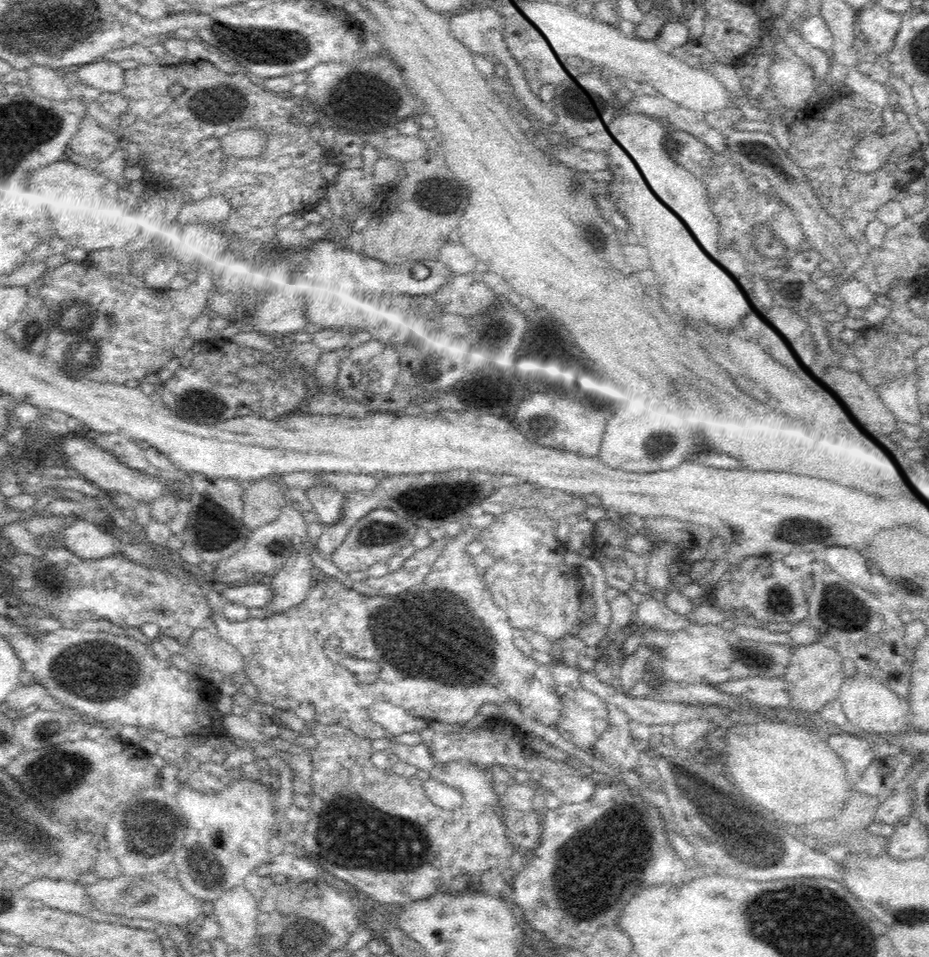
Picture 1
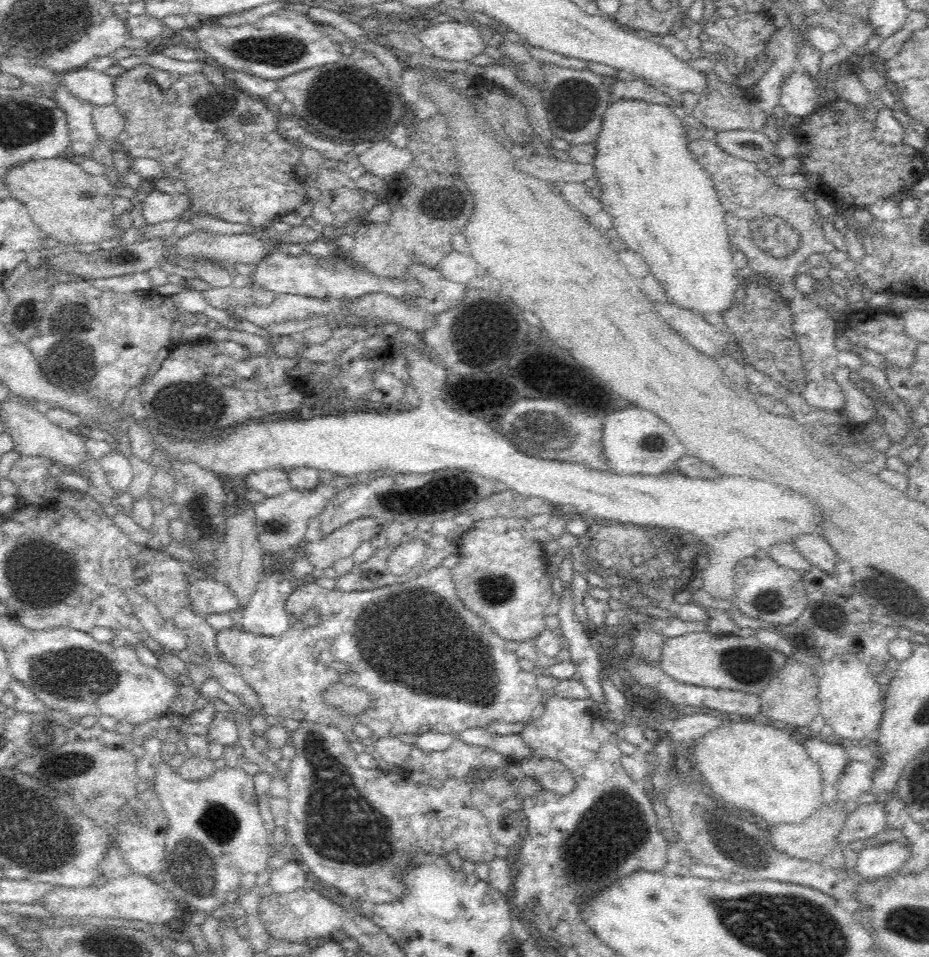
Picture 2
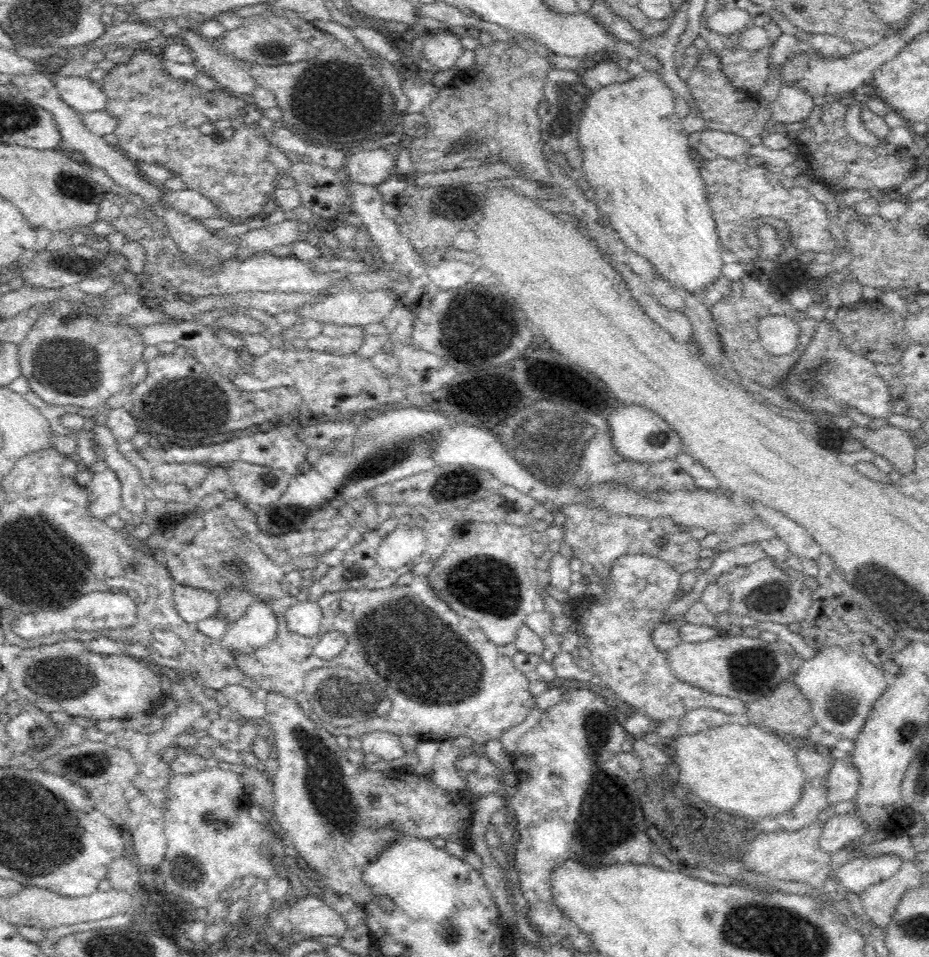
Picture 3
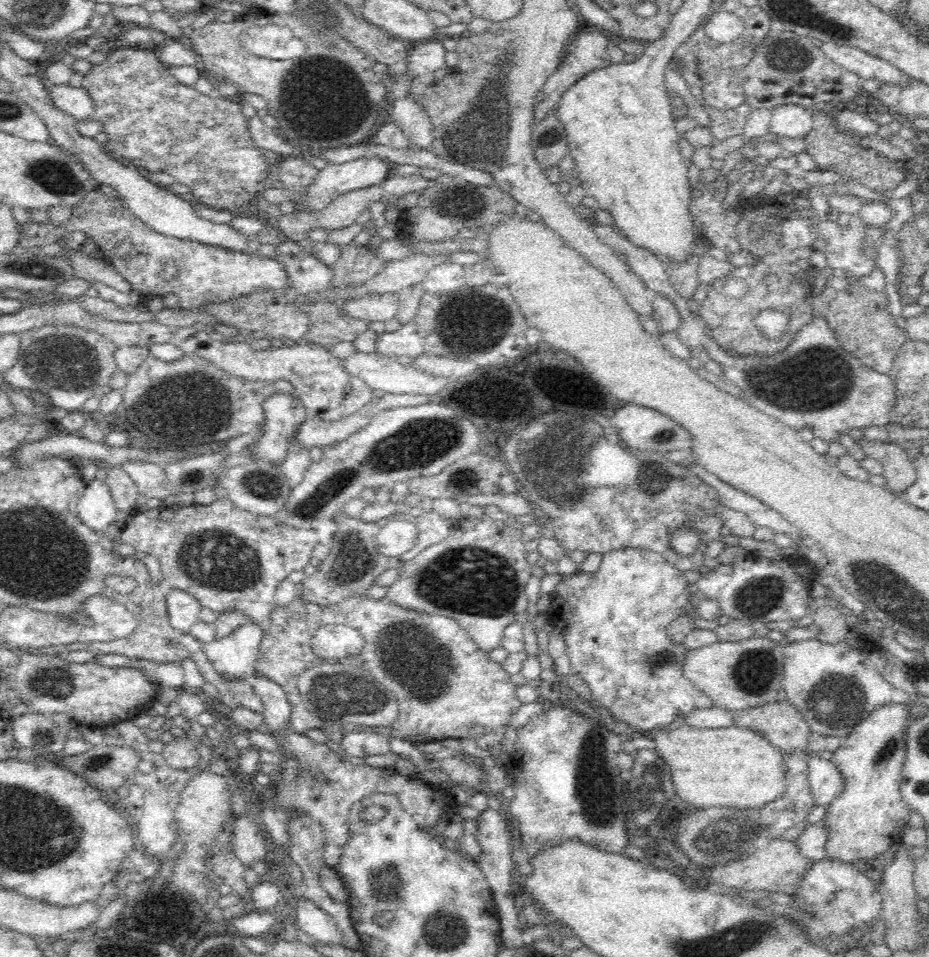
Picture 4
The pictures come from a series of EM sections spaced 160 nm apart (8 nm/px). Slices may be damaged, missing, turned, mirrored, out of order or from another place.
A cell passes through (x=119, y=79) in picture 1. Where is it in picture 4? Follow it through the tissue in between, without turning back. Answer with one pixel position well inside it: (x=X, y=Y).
(x=75, y=100)

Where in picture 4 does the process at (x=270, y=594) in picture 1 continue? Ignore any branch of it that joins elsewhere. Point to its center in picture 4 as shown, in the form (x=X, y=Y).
(x=184, y=610)

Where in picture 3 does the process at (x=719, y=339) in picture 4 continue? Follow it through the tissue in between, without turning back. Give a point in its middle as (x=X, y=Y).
(x=762, y=294)

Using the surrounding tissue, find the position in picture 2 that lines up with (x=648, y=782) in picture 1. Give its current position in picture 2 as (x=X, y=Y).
(x=639, y=783)

